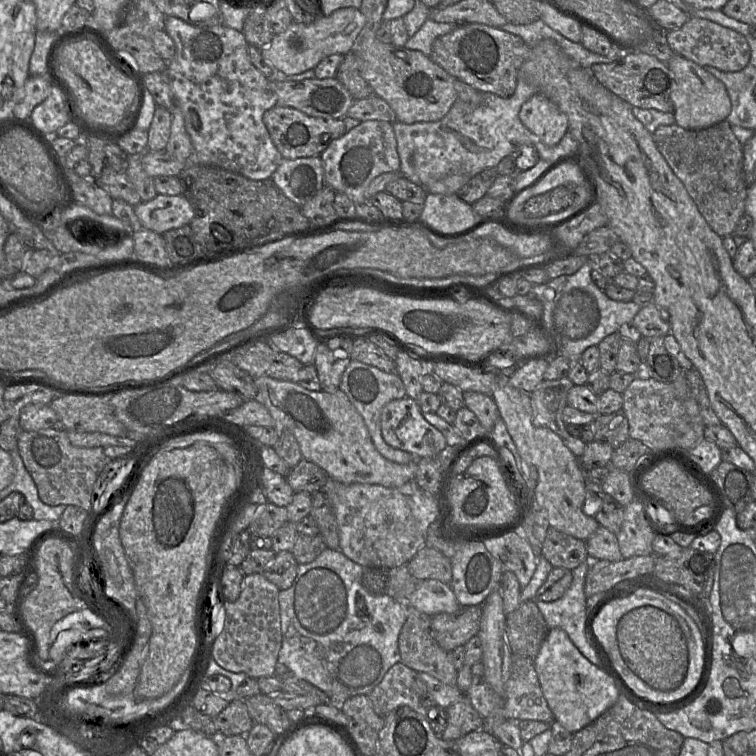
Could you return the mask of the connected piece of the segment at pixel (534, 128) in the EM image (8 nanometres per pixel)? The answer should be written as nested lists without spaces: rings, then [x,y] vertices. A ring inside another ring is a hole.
[[[540,92],[522,105],[519,118],[527,129],[550,147],[557,145],[568,132],[567,115]]]

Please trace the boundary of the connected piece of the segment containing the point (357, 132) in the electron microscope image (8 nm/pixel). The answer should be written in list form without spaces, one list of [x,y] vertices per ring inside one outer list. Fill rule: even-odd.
[[[382,120],[362,121],[343,136],[333,140],[320,158],[324,167],[325,185],[335,192],[344,193],[355,204],[367,201],[365,190],[374,178],[382,173],[400,171],[393,125]]]

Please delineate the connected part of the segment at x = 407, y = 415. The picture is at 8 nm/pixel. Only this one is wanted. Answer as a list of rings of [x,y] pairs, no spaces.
[[[411,397],[389,401],[381,411],[381,434],[385,442],[393,448],[406,451],[414,458],[436,457],[447,445],[442,432],[430,424],[423,416],[418,402]]]

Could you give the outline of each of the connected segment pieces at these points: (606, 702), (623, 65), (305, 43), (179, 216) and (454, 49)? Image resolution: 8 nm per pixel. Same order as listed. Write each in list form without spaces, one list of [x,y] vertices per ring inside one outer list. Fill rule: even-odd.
[[[550,628],[534,658],[534,668],[554,721],[575,733],[609,709],[619,694],[612,680],[598,666],[588,661],[560,628]]]
[[[644,52],[624,54],[614,62],[594,64],[590,69],[599,83],[631,106],[674,114],[671,72],[655,56]]]
[[[353,7],[338,9],[330,16],[308,25],[293,21],[285,32],[276,34],[267,47],[261,48],[261,54],[277,73],[299,74],[314,69],[320,61],[331,54],[346,55],[352,52],[354,42],[364,25],[364,15]]]
[[[157,194],[148,202],[134,206],[143,228],[158,234],[188,225],[195,215],[194,208],[184,195]]]
[[[472,23],[458,25],[453,31],[436,38],[430,58],[456,79],[482,93],[510,97],[516,89],[518,71],[528,58],[531,47],[519,36],[499,28]]]

